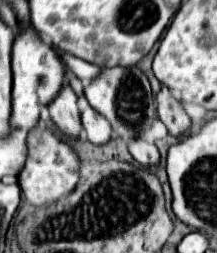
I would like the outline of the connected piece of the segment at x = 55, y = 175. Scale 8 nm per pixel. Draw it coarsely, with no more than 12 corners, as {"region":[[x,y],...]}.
{"region":[[30,130],[18,174],[38,208],[70,194],[80,158],[56,130]]}

